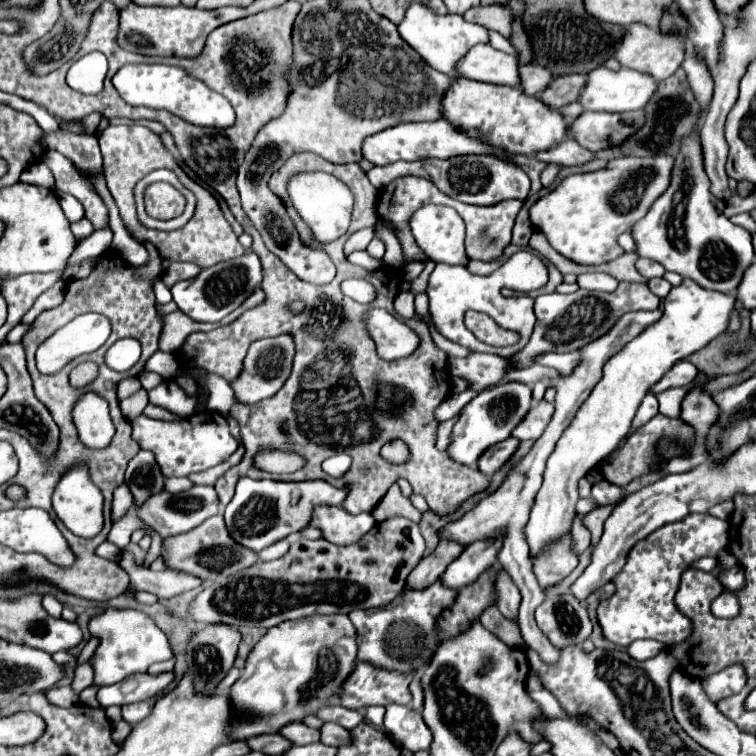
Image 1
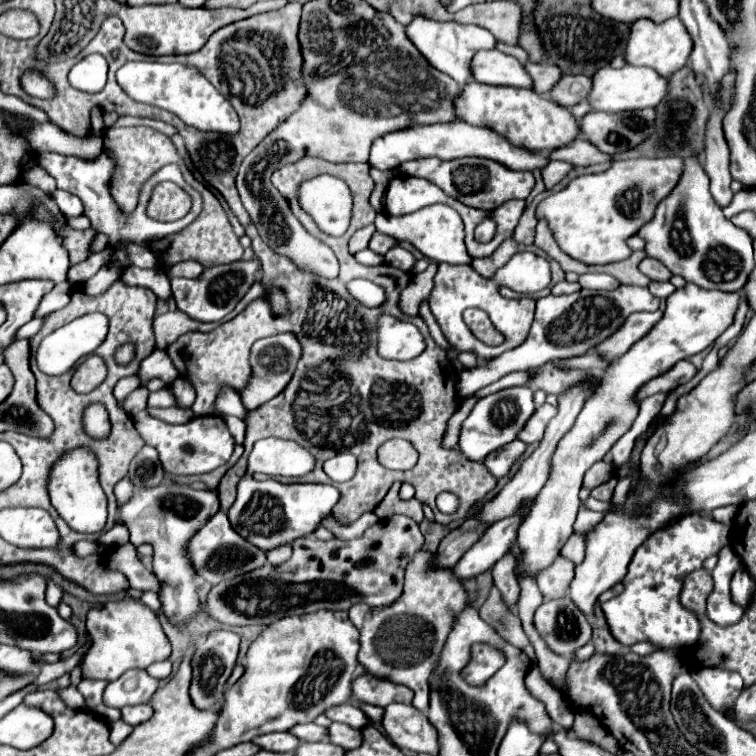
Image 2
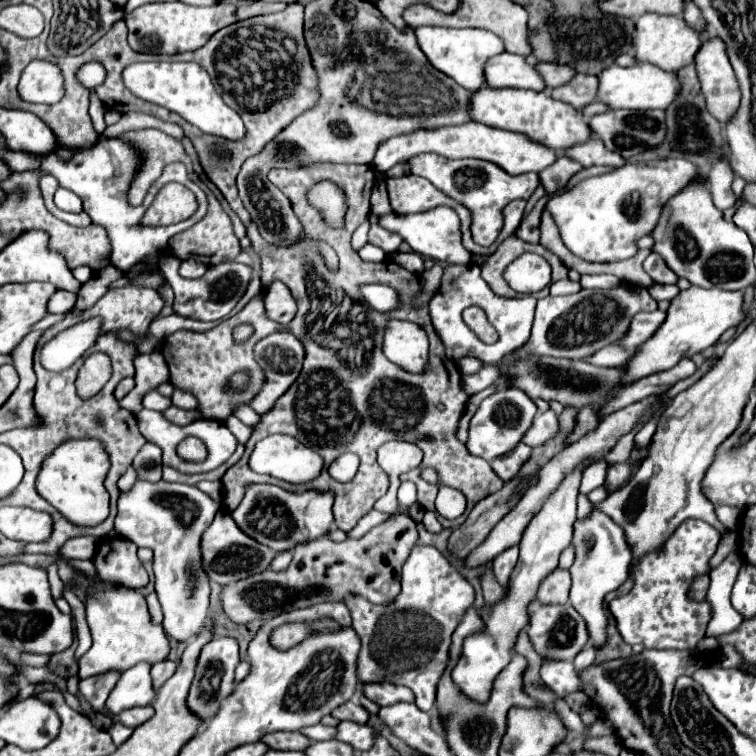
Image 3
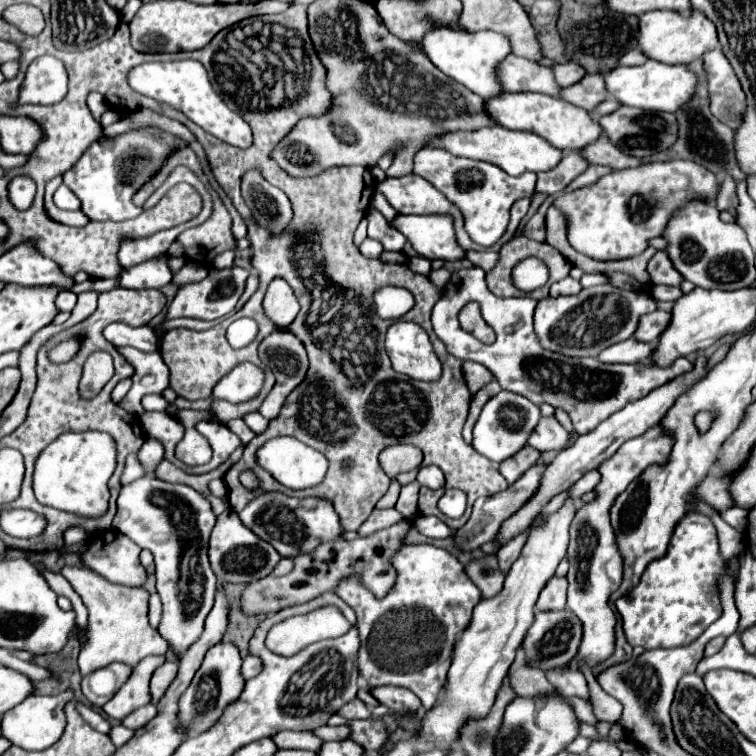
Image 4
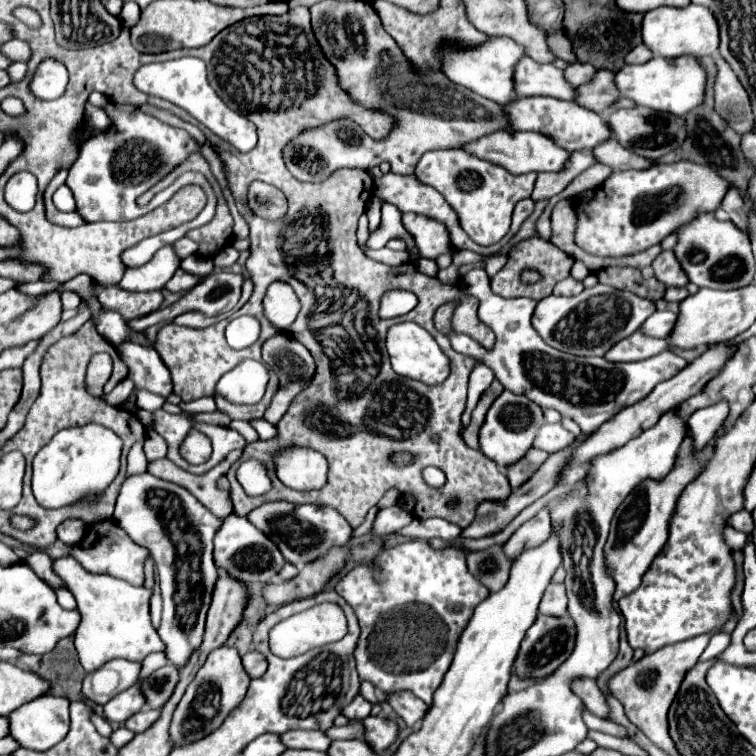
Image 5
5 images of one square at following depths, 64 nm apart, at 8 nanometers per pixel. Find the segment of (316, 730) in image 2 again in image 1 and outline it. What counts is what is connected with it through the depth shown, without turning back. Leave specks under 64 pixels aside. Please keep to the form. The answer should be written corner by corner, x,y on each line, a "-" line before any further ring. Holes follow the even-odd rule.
290,722
290,724
282,726
278,730
278,734
288,738
292,744
312,744
312,742
318,742
316,740
316,730
304,726
300,722

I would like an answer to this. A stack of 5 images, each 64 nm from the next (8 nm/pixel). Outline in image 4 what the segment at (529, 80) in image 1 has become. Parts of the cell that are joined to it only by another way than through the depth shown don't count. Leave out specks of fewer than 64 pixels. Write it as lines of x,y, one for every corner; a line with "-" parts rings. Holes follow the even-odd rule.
566,62
566,64
552,64
550,70
554,72
554,78
558,82
558,86
572,86
576,84
586,72
584,68
578,68
578,64
572,64
572,62

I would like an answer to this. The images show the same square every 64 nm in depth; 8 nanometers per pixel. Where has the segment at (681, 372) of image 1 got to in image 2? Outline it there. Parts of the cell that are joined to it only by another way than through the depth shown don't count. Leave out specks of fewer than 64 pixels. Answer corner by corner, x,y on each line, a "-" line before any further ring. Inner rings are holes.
680,360
672,370
664,372
662,376
650,380
640,392
638,392
638,400
646,398
646,396
652,396
652,394
658,394
658,392
670,392
672,388
680,386
680,384
686,384
688,380
692,380
696,374
696,368
688,362
688,360

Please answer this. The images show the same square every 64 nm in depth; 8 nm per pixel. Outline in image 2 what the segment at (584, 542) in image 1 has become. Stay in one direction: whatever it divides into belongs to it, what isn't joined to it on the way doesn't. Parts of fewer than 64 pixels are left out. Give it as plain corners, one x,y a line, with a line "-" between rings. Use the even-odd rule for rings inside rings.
574,532
570,538
568,538
568,542
564,544
564,548
562,548
562,554
568,558
568,560
572,560
574,564
580,564
582,560
584,560
584,540
586,536
582,534
582,532

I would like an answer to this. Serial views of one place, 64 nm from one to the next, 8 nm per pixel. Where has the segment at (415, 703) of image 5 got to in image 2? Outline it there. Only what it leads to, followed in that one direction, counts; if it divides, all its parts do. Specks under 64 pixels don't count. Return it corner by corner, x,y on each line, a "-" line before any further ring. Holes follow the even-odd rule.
366,670
360,676
356,676
354,682
352,682
352,696
358,702
366,702
366,704
382,706
382,708
392,704
392,702
410,704
412,702
412,694
414,692
408,686
394,684
390,680
372,676

